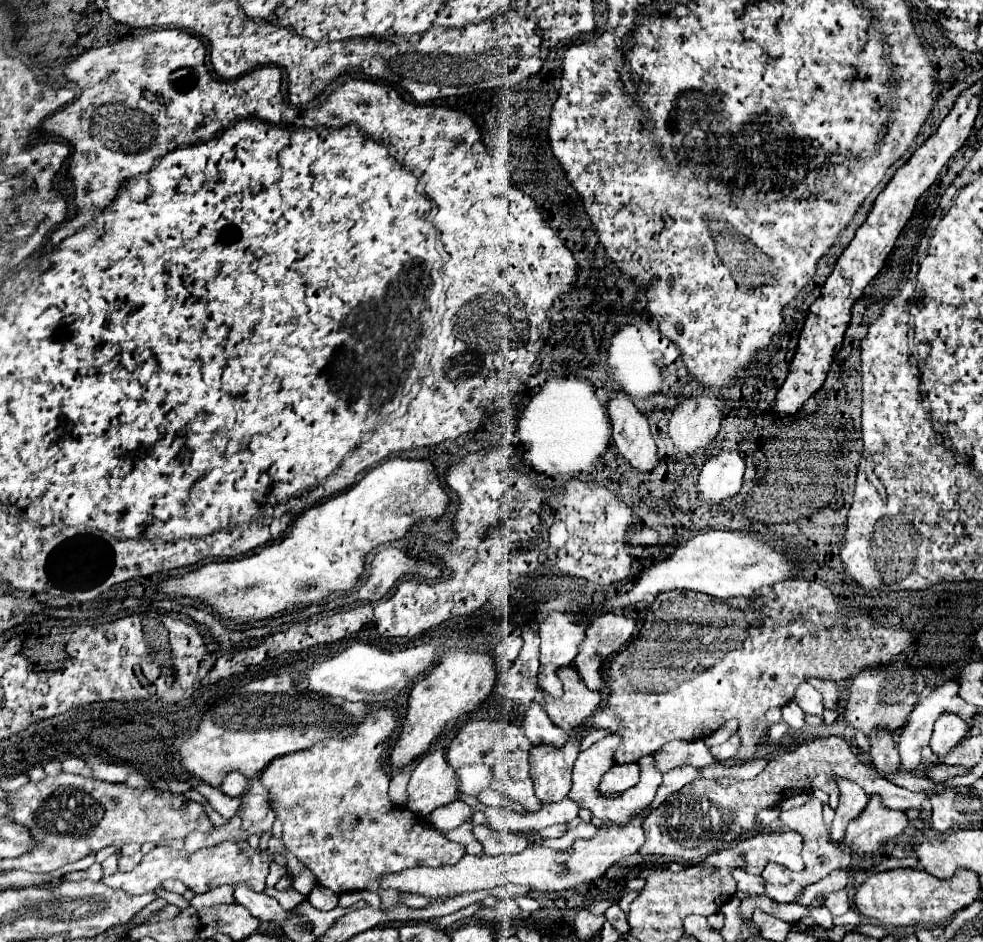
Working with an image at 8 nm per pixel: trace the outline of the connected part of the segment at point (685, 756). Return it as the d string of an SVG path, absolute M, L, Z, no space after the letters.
M702 739L666 743L658 753L654 753L654 759L656 759L656 767L660 769L660 773L666 773L678 765L692 765L692 767L702 769L702 767L717 764Z

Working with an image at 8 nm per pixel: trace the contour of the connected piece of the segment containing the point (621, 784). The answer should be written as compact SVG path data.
M616 763L604 773L596 793L598 795L622 793L622 791L634 787L638 783L638 777L640 777L640 769L638 769L636 763L630 763L630 765L618 765Z

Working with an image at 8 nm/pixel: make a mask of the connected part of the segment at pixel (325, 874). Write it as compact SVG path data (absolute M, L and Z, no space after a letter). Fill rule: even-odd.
M376 707L376 709L370 711L368 719L364 719L360 725L356 725L356 731L352 731L348 737L344 737L344 739L324 739L324 741L312 745L310 749L304 749L304 751L296 751L296 753L278 757L276 761L272 761L272 763L262 771L260 778L262 785L266 787L267 791L270 791L271 805L276 813L276 817L282 821L282 839L284 845L302 861L302 865L304 865L305 868L310 869L310 871L314 873L316 883L318 883L320 887L326 887L326 889L330 889L330 891L334 891L334 893L338 895L350 893L350 891L364 891L364 889L370 889L370 891L374 891L374 893L380 895L380 899L382 899L380 909L390 909L390 907L398 907L398 905L404 903L400 891L384 891L384 889L380 889L380 877L382 877L382 875L386 875L386 873L400 873L400 871L404 871L404 869L420 867L420 865L424 865L424 867L454 865L454 863L460 861L460 857L466 853L466 851L464 851L464 845L454 843L454 841L448 841L442 833L434 831L432 827L426 827L426 823L422 821L420 815L414 815L412 811L408 811L408 809L404 809L404 807L398 807L398 805L394 807L394 805L392 805L392 801L390 801L390 797L388 797L390 779L388 779L386 771L382 769L382 753L384 753L384 749L386 749L384 743L386 743L386 739L390 737L390 733L394 731L394 727L396 727L396 719L394 719L394 715L390 713L390 709L388 709L388 707ZM350 813L356 813L356 815L358 815L358 823L356 823L352 829L342 831L342 829L340 829L340 821L342 821L342 817L346 817L346 815L350 815Z

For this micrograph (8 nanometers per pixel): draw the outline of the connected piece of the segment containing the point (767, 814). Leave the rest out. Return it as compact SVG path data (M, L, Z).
M765 808L758 812L757 819L765 825L771 826L773 823L779 819L779 808Z

